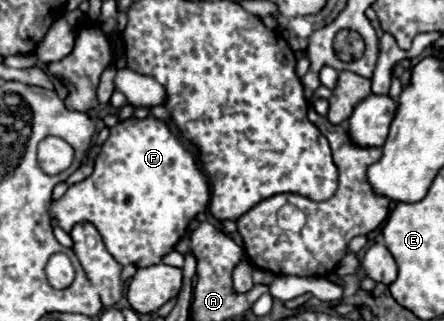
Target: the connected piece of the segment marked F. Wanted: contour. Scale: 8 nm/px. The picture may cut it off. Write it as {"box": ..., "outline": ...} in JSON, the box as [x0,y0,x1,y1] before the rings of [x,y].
{"box":[51,116,211,268],"outline":[[[153,116],[127,118],[111,128],[111,134],[97,156],[93,174],[81,184],[69,186],[65,196],[51,204],[51,216],[59,220],[59,226],[65,232],[71,232],[77,222],[95,224],[107,250],[121,266],[133,264],[137,268],[145,268],[159,264],[161,258],[173,250],[173,246],[185,236],[185,230],[197,212],[207,210],[209,198],[211,190],[205,172],[199,168],[195,156],[171,132],[169,124]]]}

